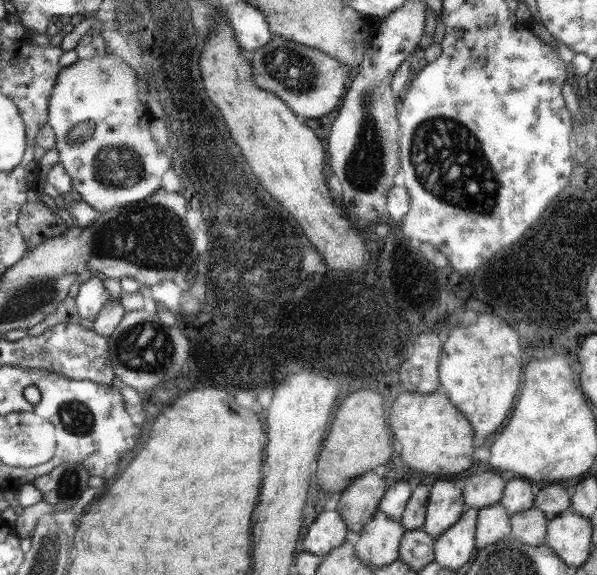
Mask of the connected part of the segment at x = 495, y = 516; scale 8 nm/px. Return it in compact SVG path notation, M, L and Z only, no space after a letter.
M498 503L477 511L477 550L510 536L510 516Z

